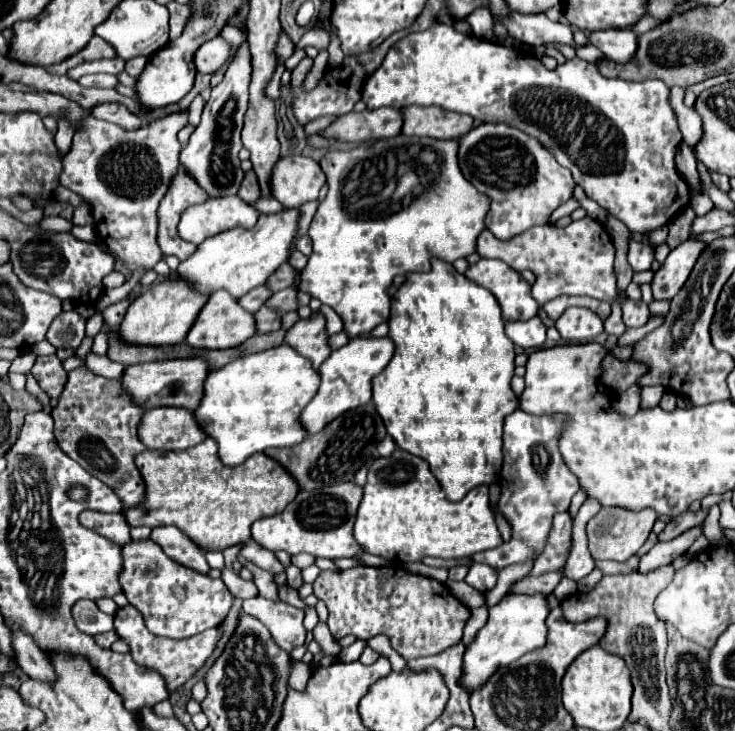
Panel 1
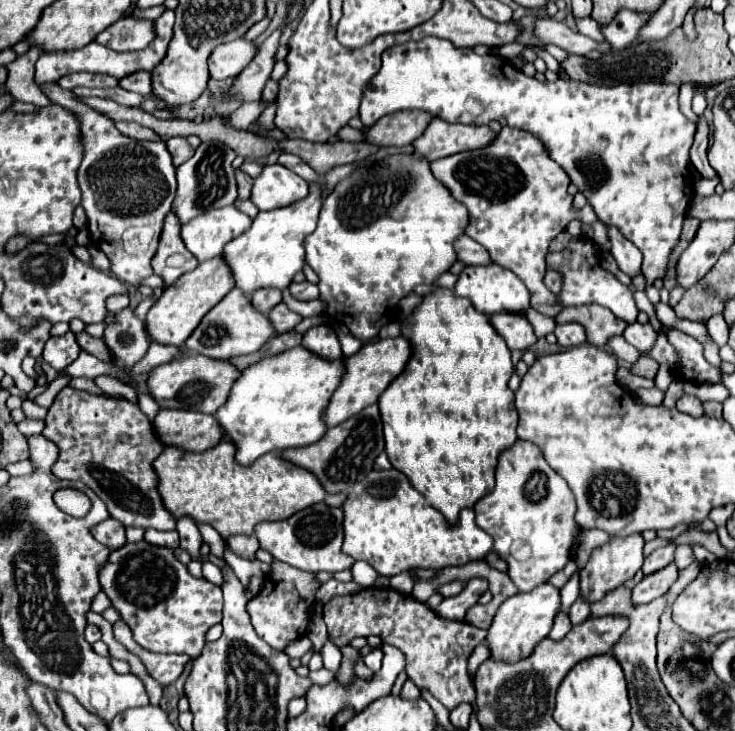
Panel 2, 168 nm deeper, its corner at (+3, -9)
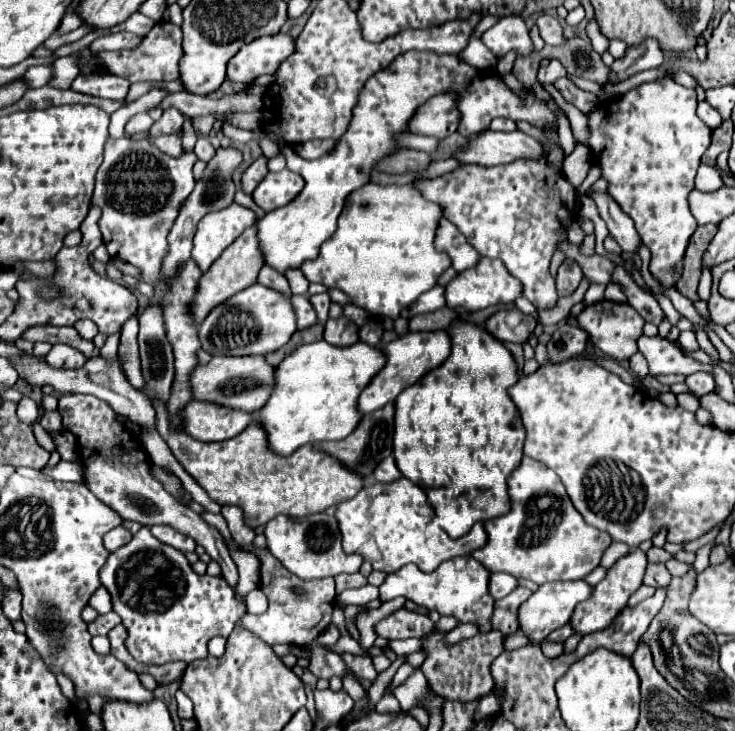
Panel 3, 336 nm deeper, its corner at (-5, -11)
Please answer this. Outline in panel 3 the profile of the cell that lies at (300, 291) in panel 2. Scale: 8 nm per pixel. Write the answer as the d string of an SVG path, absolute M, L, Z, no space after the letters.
M314 294L314 296L310 296L310 304L314 306L314 310L318 314L318 322L326 324L326 320L328 320L328 306L330 306L328 294Z

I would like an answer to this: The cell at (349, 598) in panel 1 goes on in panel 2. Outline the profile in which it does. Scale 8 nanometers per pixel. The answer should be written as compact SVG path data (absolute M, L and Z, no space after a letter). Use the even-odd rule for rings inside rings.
M366 588L346 598L332 598L324 606L324 620L328 626L330 640L338 648L350 644L356 636L372 636L372 634L384 638L386 644L400 648L406 656L408 678L418 688L428 690L448 710L454 710L462 702L474 704L476 690L472 676L468 676L468 658L472 650L480 642L484 642L486 630L478 630L468 622L456 622L456 620L446 622L426 604L418 602L414 596L388 588L382 590ZM394 626L396 626L396 640L386 640L394 632Z

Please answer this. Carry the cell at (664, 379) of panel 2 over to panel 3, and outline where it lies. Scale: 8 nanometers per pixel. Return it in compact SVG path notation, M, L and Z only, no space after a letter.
M640 336L638 338L638 350L644 354L644 358L650 364L650 374L682 374L690 376L694 372L712 372L710 364L702 364L686 354L682 354L676 346L672 346L662 336Z

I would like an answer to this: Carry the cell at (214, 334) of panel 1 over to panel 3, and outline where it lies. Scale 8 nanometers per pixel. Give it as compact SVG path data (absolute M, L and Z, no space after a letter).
M252 284L246 290L234 294L220 306L216 306L198 328L202 350L212 356L250 356L268 354L282 348L296 330L296 318L290 298L264 288L262 284Z

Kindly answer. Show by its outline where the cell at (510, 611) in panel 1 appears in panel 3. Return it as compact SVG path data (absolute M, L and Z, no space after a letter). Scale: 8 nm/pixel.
M584 580L576 582L558 582L558 584L542 584L518 610L518 624L524 630L524 636L530 642L542 642L550 632L564 626L570 620L570 612L574 612L576 604L584 602L590 596L590 586Z

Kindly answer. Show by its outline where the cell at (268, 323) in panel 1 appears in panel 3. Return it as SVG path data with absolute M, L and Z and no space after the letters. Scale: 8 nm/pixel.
M292 296L292 304L294 304L294 312L296 312L298 330L308 328L316 322L316 312L314 312L312 304L308 302L308 296Z

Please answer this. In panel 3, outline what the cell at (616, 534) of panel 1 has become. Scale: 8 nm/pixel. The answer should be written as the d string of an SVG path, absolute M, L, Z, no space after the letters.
M634 548L626 556L622 556L614 566L610 566L608 572L606 572L606 576L604 576L604 580L598 582L592 588L592 596L588 600L584 600L582 604L576 606L576 610L572 614L572 620L570 620L572 626L574 626L574 632L590 634L590 632L608 628L612 624L612 620L618 616L618 612L628 604L630 594L634 594L638 590L638 586L642 584L646 564L648 564L646 552L642 552L640 548Z

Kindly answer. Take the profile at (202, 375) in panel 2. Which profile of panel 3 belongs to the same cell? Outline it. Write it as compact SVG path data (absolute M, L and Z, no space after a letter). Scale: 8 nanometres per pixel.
M216 356L208 364L198 364L190 374L192 400L222 404L242 412L254 412L262 408L274 386L274 368L264 362L262 356L240 356L226 358Z

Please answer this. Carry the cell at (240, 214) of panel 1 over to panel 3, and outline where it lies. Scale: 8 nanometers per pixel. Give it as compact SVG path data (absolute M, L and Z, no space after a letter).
M230 204L218 212L206 214L198 222L198 232L194 236L192 258L200 266L202 272L210 268L210 264L228 248L238 234L256 224L256 214L250 208L240 204Z

